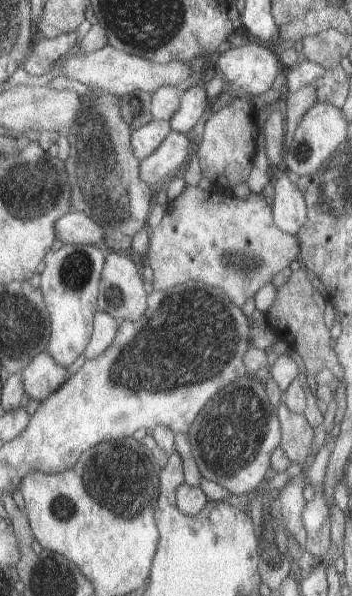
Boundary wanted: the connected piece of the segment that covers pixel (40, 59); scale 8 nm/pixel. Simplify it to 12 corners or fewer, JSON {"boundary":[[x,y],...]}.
{"boundary":[[77,31],[57,39],[39,37],[23,65],[29,75],[55,73],[69,55]]}

